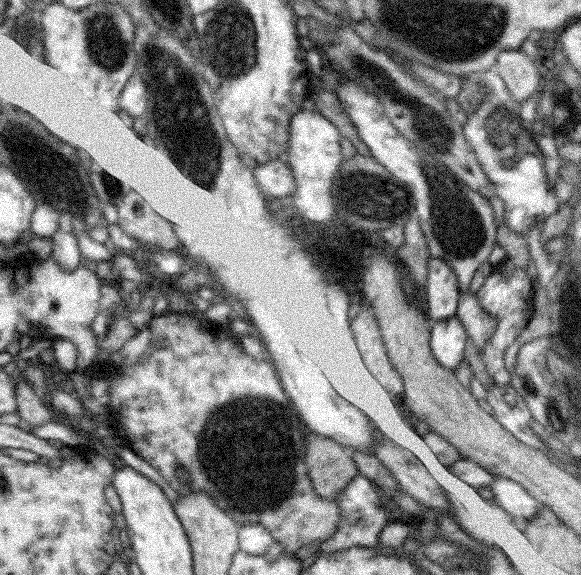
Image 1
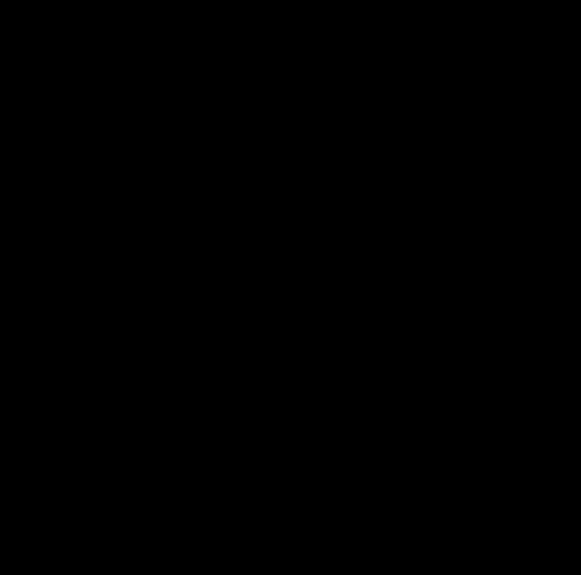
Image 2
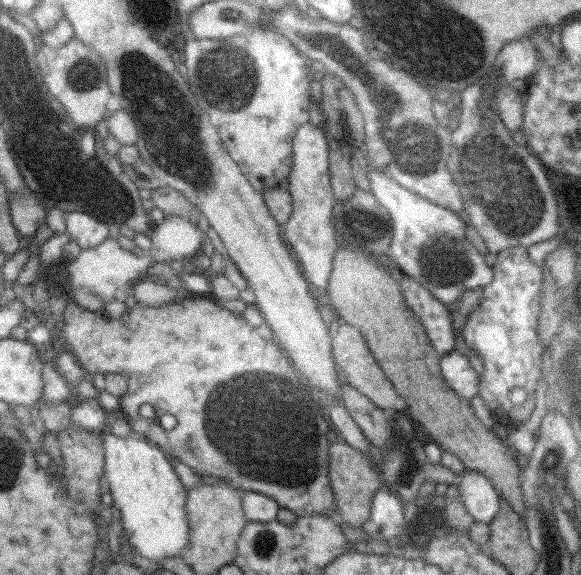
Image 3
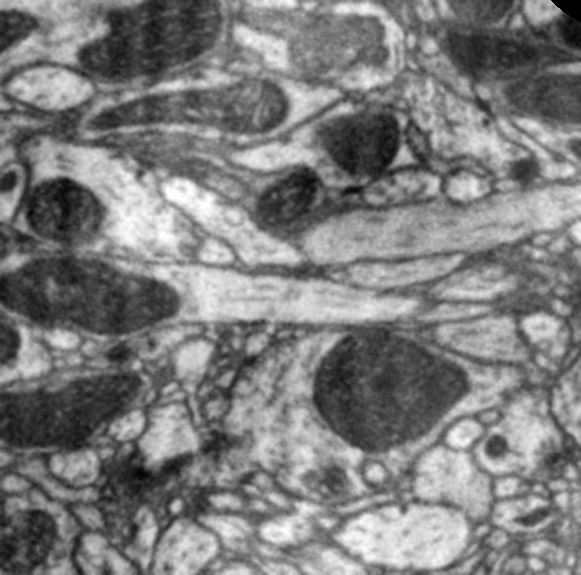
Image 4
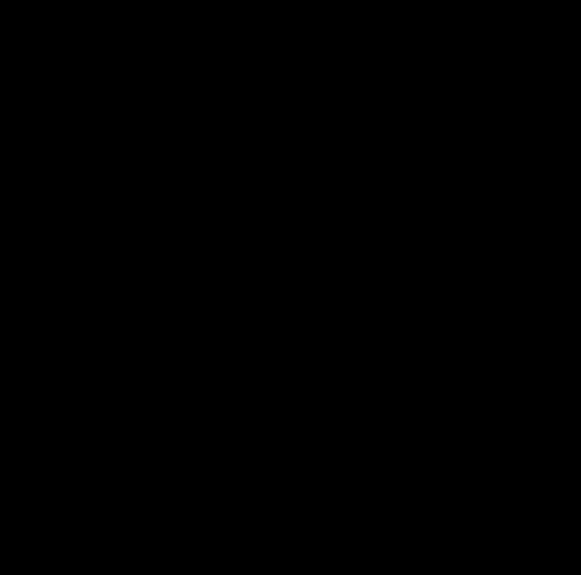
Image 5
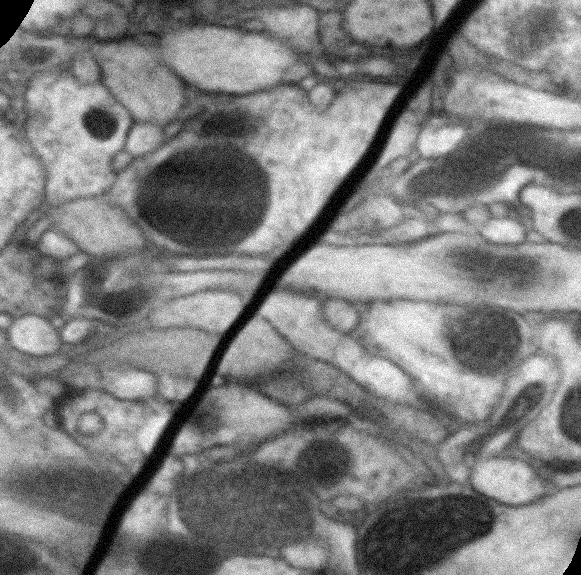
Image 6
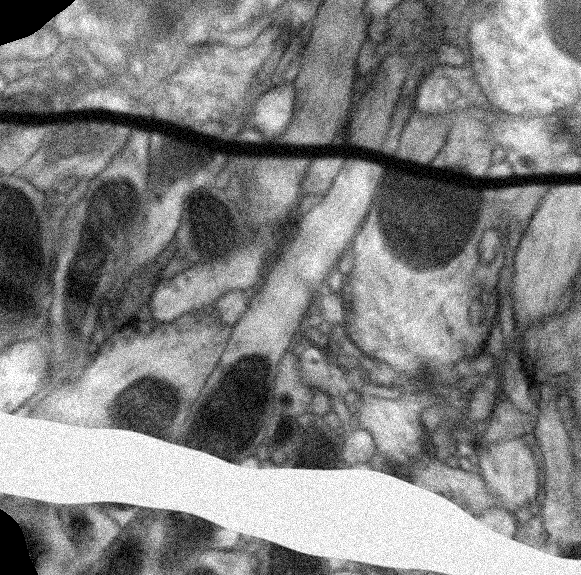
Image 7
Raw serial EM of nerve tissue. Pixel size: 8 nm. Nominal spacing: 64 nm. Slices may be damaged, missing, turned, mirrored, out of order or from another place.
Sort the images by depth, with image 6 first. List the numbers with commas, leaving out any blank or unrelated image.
6, 3, 4, 7, 1

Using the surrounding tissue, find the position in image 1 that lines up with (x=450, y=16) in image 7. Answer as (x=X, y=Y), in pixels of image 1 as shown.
(x=444, y=552)

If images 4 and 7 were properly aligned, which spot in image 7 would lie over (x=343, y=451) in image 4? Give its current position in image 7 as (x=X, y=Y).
(x=463, y=266)

